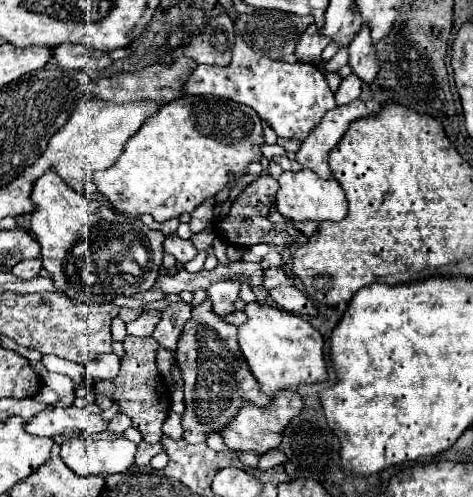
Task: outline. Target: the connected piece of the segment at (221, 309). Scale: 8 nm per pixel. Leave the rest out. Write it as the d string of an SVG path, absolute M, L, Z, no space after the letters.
M217 281L217 283L213 283L213 287L209 287L209 291L207 291L207 297L213 303L213 311L217 315L225 315L225 313L235 311L233 303L239 295L239 289L241 289L241 283L237 283L237 281Z

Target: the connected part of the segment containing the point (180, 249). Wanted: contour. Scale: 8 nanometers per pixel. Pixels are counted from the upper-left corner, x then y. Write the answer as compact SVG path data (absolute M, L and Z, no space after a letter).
M177 233L165 235L163 249L165 249L165 253L171 253L181 263L187 263L187 261L191 261L197 255L197 249L193 247L193 243L181 239Z

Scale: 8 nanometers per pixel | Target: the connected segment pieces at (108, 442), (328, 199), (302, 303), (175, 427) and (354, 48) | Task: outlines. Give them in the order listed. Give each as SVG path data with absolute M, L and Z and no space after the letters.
M73 437L61 445L61 459L79 475L109 475L133 465L137 445L125 437L85 439Z
M301 169L301 171L297 171L297 173L293 173L293 171L283 171L281 177L279 177L277 181L279 181L277 209L279 209L279 213L281 213L283 217L287 217L287 219L291 219L291 221L295 221L295 223L301 223L301 221L341 221L341 219L347 215L347 199L345 199L345 195L341 193L341 189L339 189L339 193L337 193L337 185L335 185L335 177L333 177L333 175L331 175L329 179L321 179L319 175L313 175L313 171L309 171L309 169Z
M293 285L287 287L277 287L273 291L269 291L269 295L273 297L275 305L283 311L289 313L297 313L297 315L315 315L315 305Z
M169 412L169 415L163 424L163 433L172 439L181 439L183 436L183 427L181 424L181 417L175 412Z
M365 23L361 25L361 31L353 37L353 43L349 45L349 65L353 67L353 73L365 83L371 83L379 71L375 43L371 41L369 27L365 27Z

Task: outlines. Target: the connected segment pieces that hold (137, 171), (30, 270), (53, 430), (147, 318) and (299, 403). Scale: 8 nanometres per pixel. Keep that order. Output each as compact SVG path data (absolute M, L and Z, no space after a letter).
M183 95L167 105L163 105L155 115L151 115L143 127L127 141L125 151L117 163L105 171L95 173L95 185L109 203L127 215L153 215L155 221L167 221L179 217L181 213L191 213L207 197L219 193L227 185L227 173L243 173L249 161L261 159L261 119L259 115L241 103L213 95Z
M41 257L37 259L23 259L21 263L17 263L11 273L21 277L21 279L31 279L31 277L37 277L41 271Z
M49 405L47 409L43 409L41 413L37 413L35 417L31 417L25 423L25 431L29 431L31 435L53 437L53 435L61 435L69 427L77 427L89 435L89 433L93 433L91 423L95 423L95 431L107 429L107 423L87 407L79 409L79 407Z
M143 311L135 321L127 323L127 333L135 337L149 337L159 321L159 311Z
M285 389L285 391L277 391L277 395L273 395L271 403L267 407L257 407L255 403L245 401L241 405L241 409L237 411L237 415L225 425L225 429L219 431L219 435L223 437L223 443L229 449L235 451L255 451L255 453L265 453L269 449L277 449L281 443L281 431L287 427L287 423L299 415L303 409L303 399L297 391L293 389Z

